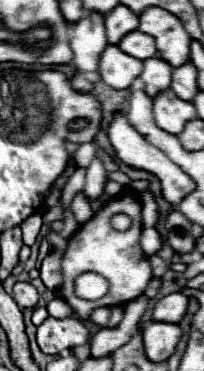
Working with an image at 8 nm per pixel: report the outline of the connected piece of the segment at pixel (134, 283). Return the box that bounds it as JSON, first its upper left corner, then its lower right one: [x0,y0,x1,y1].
[61,192,151,320]

